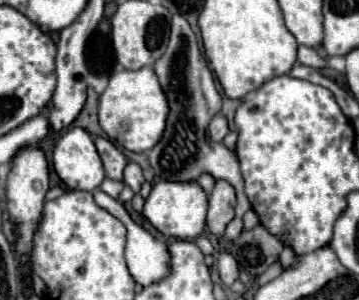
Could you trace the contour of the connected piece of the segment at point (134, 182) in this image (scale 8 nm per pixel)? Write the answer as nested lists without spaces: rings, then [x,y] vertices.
[[[129,163],[129,167],[125,169],[125,183],[135,191],[139,193],[141,185],[143,185],[143,173],[141,173],[141,167],[137,163]]]

